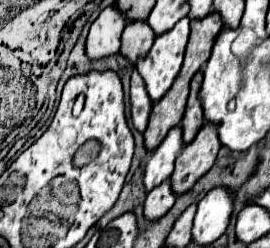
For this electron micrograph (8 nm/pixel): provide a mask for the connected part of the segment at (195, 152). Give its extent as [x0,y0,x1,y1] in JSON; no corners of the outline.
[170,121,218,193]

